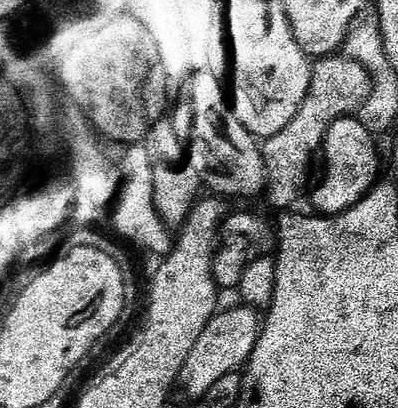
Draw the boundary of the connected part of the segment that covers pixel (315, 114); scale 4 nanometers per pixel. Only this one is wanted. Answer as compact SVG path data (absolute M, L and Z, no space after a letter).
M346 56L320 58L312 65L309 92L293 120L281 132L262 143L263 162L269 171L269 194L275 202L306 199L311 182L311 165L316 165L329 128L337 120L358 115L369 100L372 80L370 72Z

